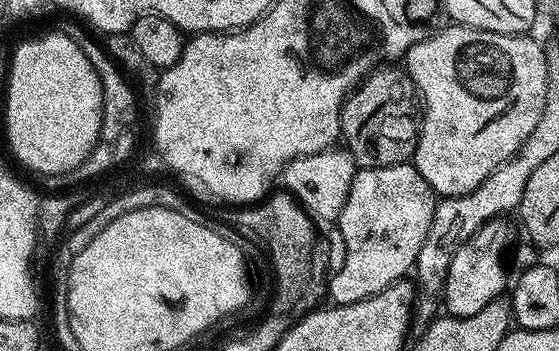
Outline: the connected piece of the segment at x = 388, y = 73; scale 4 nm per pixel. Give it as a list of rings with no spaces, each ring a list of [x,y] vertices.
[[[380,67],[368,74],[347,97],[340,107],[340,137],[352,160],[360,169],[377,169],[405,164],[415,154],[418,136],[418,110],[422,101],[418,90],[407,72],[400,73],[396,67]]]

